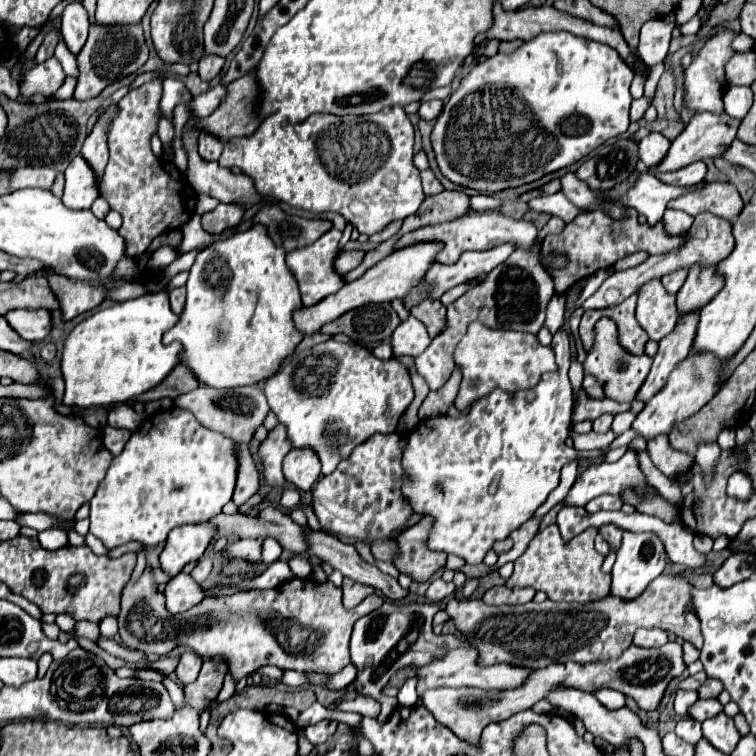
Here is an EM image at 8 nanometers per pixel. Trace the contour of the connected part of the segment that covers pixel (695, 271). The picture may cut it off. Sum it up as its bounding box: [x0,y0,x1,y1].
[677,268,723,318]

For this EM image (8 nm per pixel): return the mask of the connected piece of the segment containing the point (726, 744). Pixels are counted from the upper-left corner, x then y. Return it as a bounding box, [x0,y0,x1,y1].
[703,714,741,754]

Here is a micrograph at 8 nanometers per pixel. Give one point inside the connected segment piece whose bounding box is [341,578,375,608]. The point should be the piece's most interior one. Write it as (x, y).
(353, 592)

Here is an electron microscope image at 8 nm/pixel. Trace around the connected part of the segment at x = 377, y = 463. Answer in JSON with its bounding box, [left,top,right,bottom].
[311,432,415,546]

